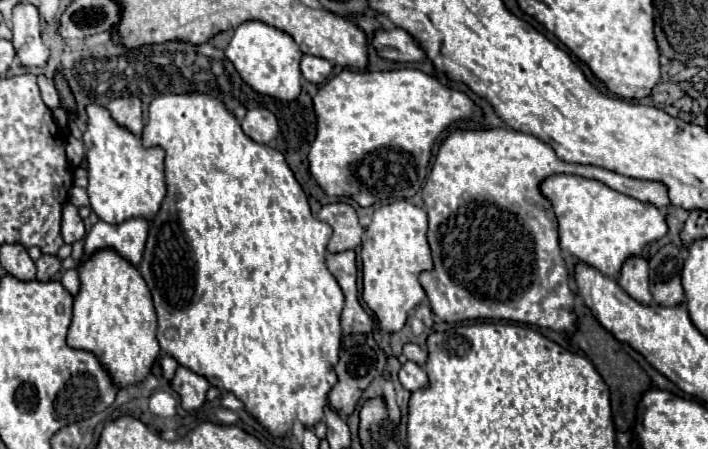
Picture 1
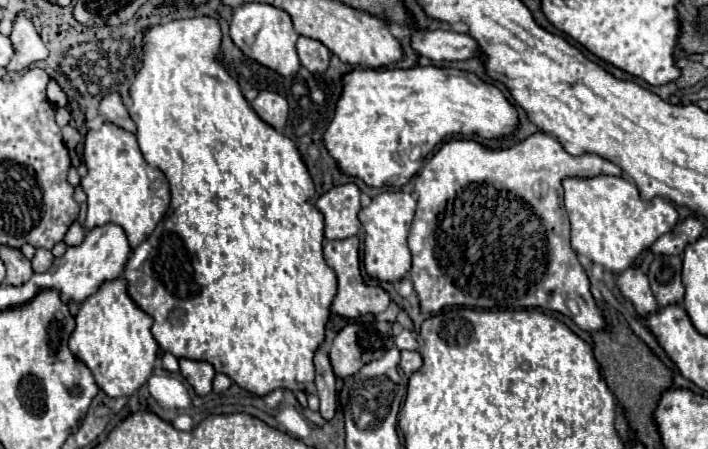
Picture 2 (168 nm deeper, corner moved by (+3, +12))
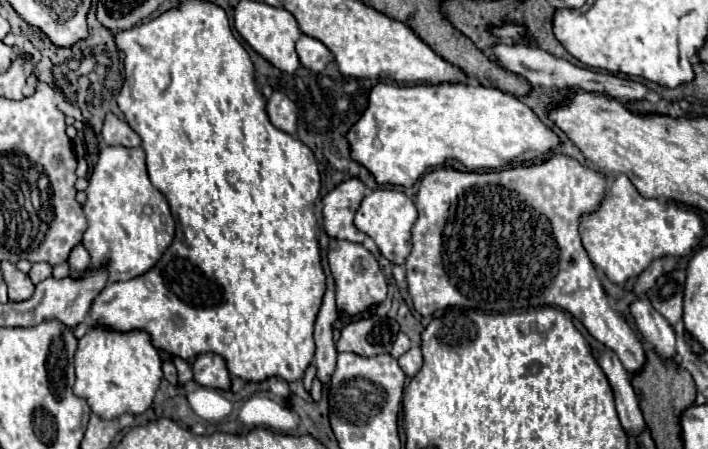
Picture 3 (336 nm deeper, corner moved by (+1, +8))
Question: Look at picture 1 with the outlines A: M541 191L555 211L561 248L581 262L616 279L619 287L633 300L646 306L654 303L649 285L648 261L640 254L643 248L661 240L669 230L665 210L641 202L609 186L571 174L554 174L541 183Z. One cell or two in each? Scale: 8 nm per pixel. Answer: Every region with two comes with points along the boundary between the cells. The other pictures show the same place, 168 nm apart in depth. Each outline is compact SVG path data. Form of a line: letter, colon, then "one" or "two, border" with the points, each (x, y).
A: two, border (640, 256), (630, 257), (620, 267), (616, 279)

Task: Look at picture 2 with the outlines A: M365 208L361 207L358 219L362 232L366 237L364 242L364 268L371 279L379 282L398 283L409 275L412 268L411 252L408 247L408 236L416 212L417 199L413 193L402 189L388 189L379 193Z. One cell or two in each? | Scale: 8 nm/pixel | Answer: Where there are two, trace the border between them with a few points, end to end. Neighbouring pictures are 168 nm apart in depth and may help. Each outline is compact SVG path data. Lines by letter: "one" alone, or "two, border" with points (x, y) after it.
A: one

